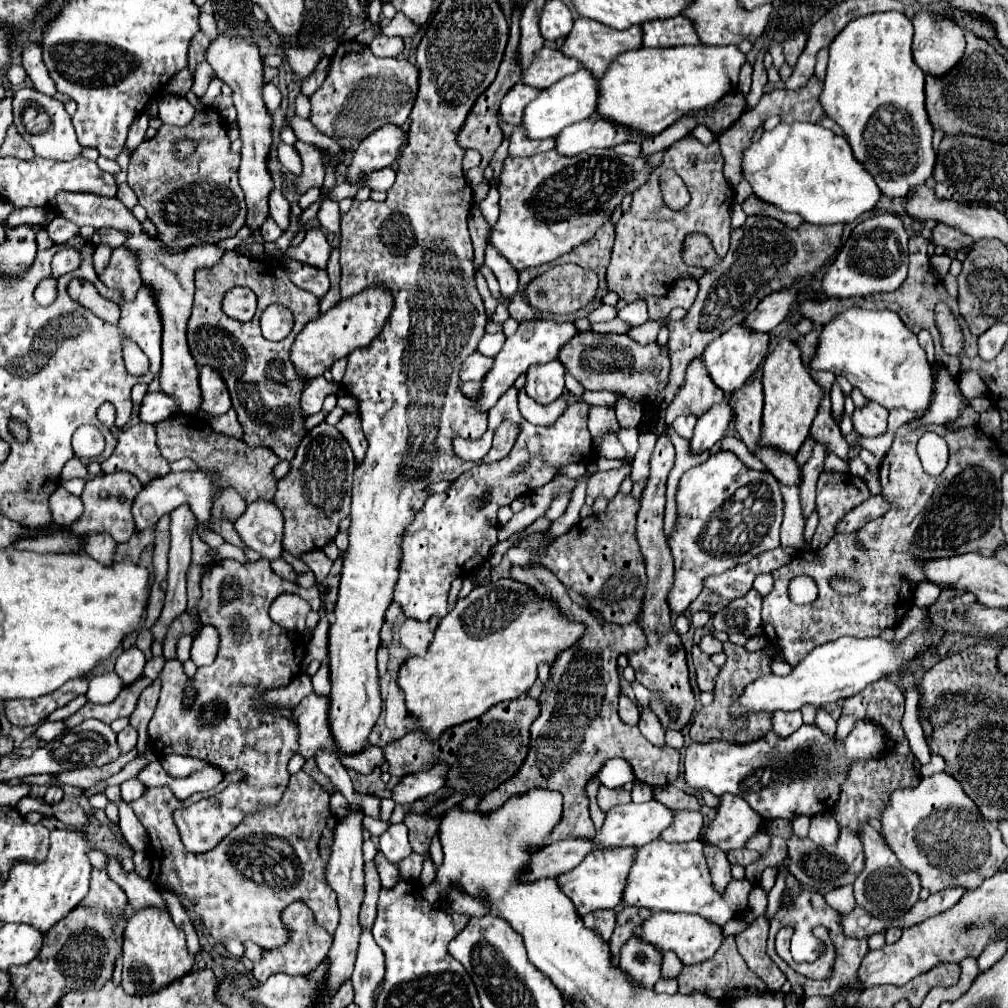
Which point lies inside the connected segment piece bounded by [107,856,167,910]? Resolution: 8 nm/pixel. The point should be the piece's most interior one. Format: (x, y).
(141, 893)

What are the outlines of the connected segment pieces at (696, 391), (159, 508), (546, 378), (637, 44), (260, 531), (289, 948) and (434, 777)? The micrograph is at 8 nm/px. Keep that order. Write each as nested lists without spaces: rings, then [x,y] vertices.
[[[695,360],[695,364],[687,368],[687,380],[679,390],[679,396],[671,402],[671,408],[667,408],[667,424],[671,424],[679,414],[693,414],[699,418],[721,400],[723,392],[719,392],[719,388],[715,388],[715,384],[707,380],[703,362]]]
[[[199,470],[199,472],[169,472],[165,476],[157,476],[157,478],[149,480],[147,484],[143,484],[139,494],[135,496],[133,508],[131,508],[137,530],[145,530],[145,528],[155,526],[161,516],[171,514],[175,510],[175,502],[187,502],[191,506],[191,510],[195,512],[199,526],[207,528],[207,520],[211,518],[213,494],[219,490],[215,478],[217,476],[209,476],[207,472]]]
[[[559,360],[531,366],[525,374],[525,390],[535,402],[549,404],[563,394],[565,390],[563,376],[565,376],[565,368]]]
[[[575,18],[571,32],[565,38],[565,44],[561,46],[561,52],[569,58],[575,58],[581,62],[581,66],[585,70],[589,70],[595,78],[601,76],[607,70],[607,64],[611,64],[611,60],[615,60],[615,56],[627,52],[627,50],[635,50],[641,48],[641,32],[639,26],[631,26],[625,32],[615,32],[615,28],[603,28],[603,24],[595,24],[595,20],[583,20],[583,18]]]
[[[267,500],[247,504],[247,510],[235,520],[235,530],[245,546],[267,560],[281,558],[284,520],[281,510]]]
[[[295,902],[291,906],[287,906],[283,912],[281,912],[281,920],[289,920],[289,944],[283,944],[283,946],[277,946],[273,950],[265,950],[261,960],[253,964],[253,978],[263,984],[271,974],[277,974],[277,972],[285,972],[289,976],[295,976],[295,974],[309,974],[313,972],[327,956],[329,948],[331,948],[331,942],[333,942],[333,936],[317,926],[311,910],[303,904],[303,902]]]
[[[439,764],[439,768],[431,768],[431,772],[417,772],[415,776],[405,776],[393,790],[377,790],[373,792],[379,798],[393,798],[395,804],[411,804],[415,800],[421,800],[425,796],[435,794],[439,788],[443,788],[447,778],[447,768]]]

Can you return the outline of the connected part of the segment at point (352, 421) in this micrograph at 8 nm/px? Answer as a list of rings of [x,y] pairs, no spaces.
[[[345,412],[341,416],[341,420],[337,422],[337,430],[345,436],[345,440],[349,442],[349,446],[353,448],[353,454],[355,454],[355,460],[363,460],[365,456],[365,436],[361,432],[361,424],[359,424],[359,414],[357,412]]]

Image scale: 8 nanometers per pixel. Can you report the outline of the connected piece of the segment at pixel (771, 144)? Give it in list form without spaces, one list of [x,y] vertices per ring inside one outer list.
[[[781,122],[773,130],[765,130],[759,140],[753,140],[749,148],[743,150],[741,172],[759,200],[773,204],[783,212],[795,212],[809,224],[849,224],[861,218],[861,214],[873,210],[873,206],[881,198],[877,184],[867,174],[863,164],[851,158],[851,146],[847,144],[847,140],[843,136],[835,136],[831,130],[817,124]]]

